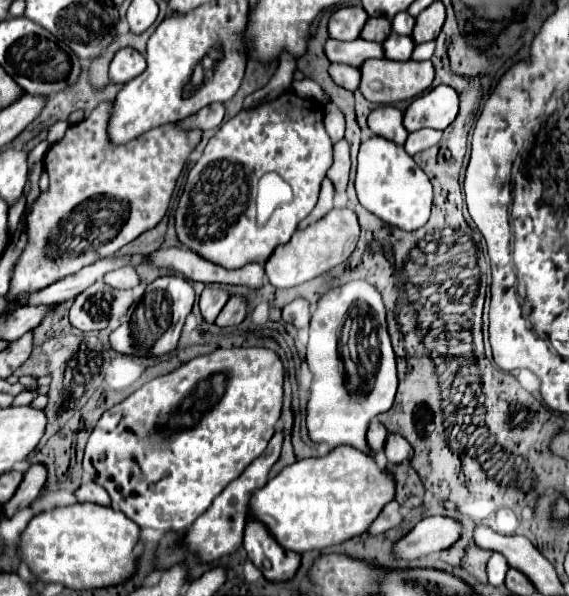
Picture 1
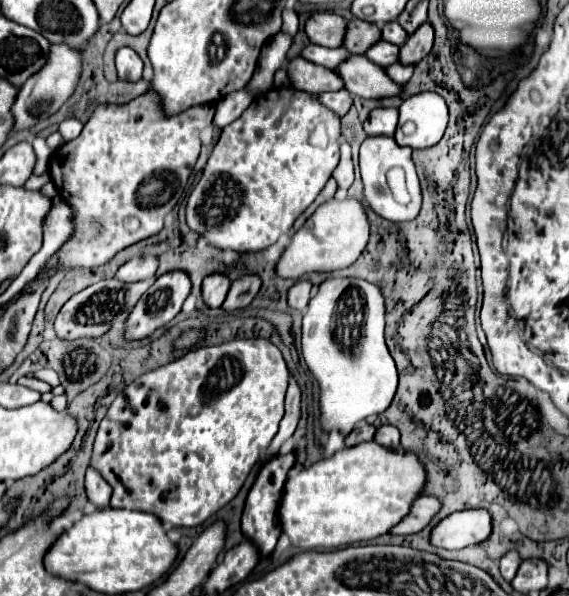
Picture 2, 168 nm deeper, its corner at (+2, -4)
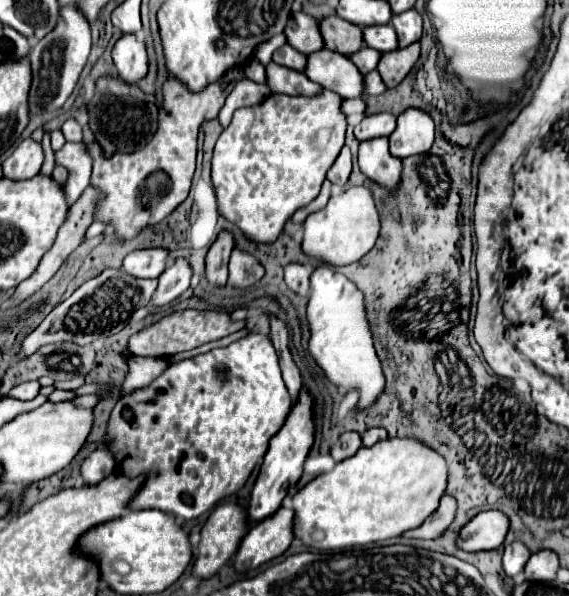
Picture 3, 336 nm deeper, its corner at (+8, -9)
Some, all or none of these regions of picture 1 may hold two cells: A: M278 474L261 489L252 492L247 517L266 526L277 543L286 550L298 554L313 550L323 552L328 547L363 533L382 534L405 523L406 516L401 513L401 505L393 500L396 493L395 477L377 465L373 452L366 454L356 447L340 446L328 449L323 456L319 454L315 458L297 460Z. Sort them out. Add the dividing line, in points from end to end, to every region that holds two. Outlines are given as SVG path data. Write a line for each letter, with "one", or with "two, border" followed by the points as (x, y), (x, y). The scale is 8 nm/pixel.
A: two, border (393, 501), (391, 500), (380, 511), (370, 524), (368, 531)

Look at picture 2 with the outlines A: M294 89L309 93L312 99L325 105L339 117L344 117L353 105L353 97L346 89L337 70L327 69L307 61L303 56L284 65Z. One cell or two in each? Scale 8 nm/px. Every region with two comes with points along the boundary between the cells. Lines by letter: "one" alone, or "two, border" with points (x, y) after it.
A: two, border (343, 87), (338, 91), (323, 91), (310, 94)

